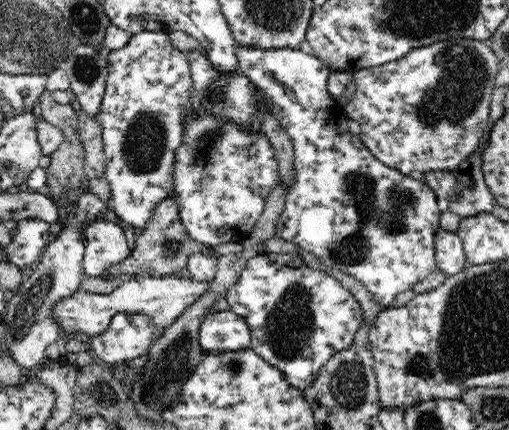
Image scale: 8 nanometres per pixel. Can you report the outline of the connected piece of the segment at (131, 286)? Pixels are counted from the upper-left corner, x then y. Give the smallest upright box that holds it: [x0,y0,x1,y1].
[53,197,218,338]

